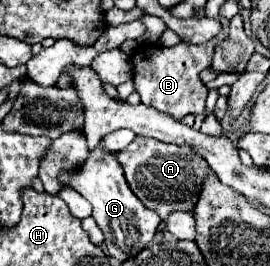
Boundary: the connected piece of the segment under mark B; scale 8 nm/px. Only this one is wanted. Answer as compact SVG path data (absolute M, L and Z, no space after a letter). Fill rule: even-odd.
M221 17L221 23L223 23L221 35L201 45L193 45L185 41L181 41L175 47L161 47L155 43L141 45L133 53L133 67L135 67L133 83L135 83L135 91L141 95L141 103L153 105L157 111L167 113L175 119L183 119L189 113L193 115L203 113L207 101L207 87L199 79L199 73L209 69L209 61L213 61L217 43L221 43L225 39L225 33L229 33L229 19Z

